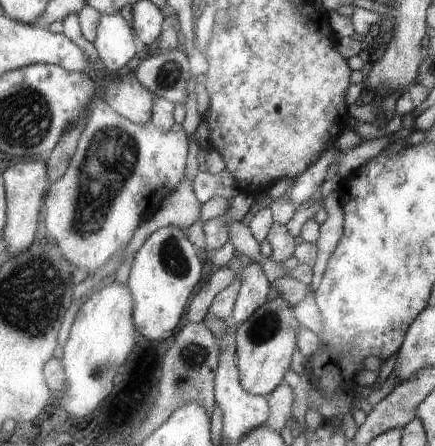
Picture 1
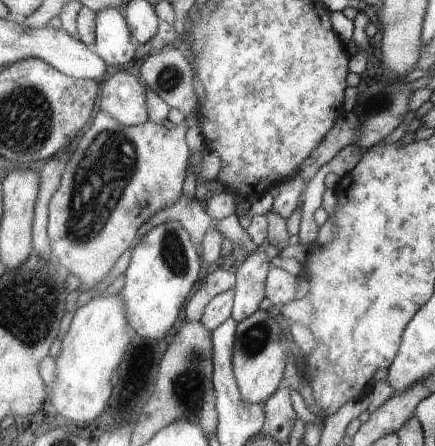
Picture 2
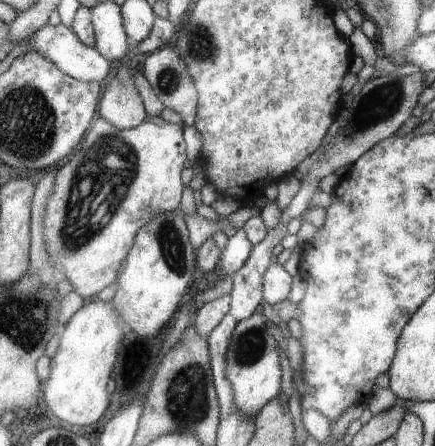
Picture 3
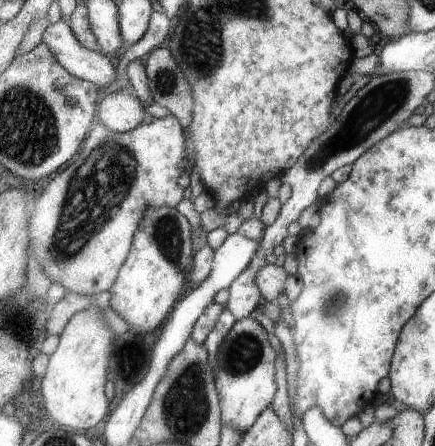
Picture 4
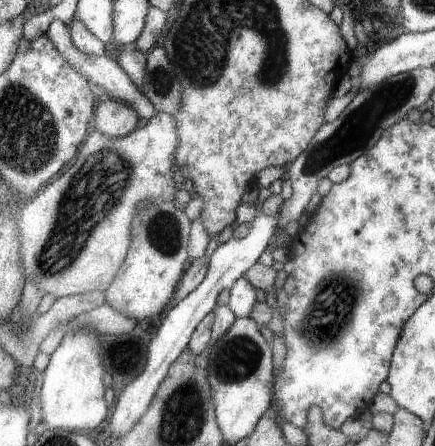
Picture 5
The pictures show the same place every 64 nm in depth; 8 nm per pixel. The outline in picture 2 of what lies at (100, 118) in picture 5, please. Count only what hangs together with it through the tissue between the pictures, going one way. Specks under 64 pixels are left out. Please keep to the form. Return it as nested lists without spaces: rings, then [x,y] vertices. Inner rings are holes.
[[[117,72],[101,88],[99,110],[111,114],[123,126],[139,126],[149,120],[143,82],[131,72]]]

